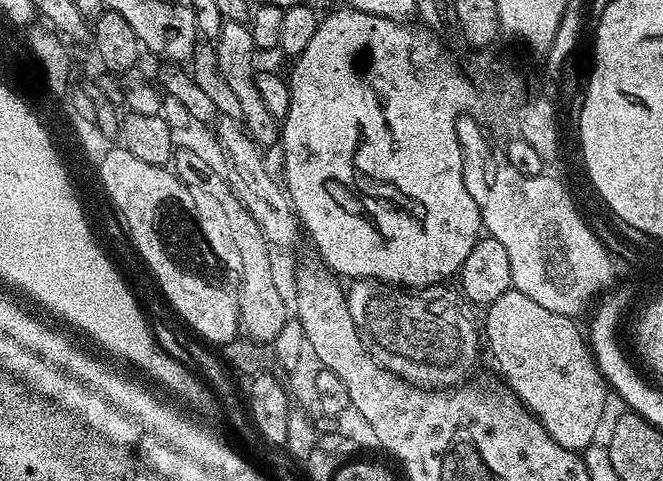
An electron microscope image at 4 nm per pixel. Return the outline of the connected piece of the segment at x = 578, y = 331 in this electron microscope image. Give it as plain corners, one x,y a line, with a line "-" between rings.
515,290
502,294
502,298
487,305
485,312
488,313
484,316
484,324
482,320
482,332
486,337
486,348
492,351
501,374
508,379
507,387
516,393
558,446
566,446
572,452
587,448
597,439
596,431
604,420
604,403
610,397
610,389
598,370
581,325
579,328
573,317
554,314
554,310
538,306
534,298
526,298
526,294

